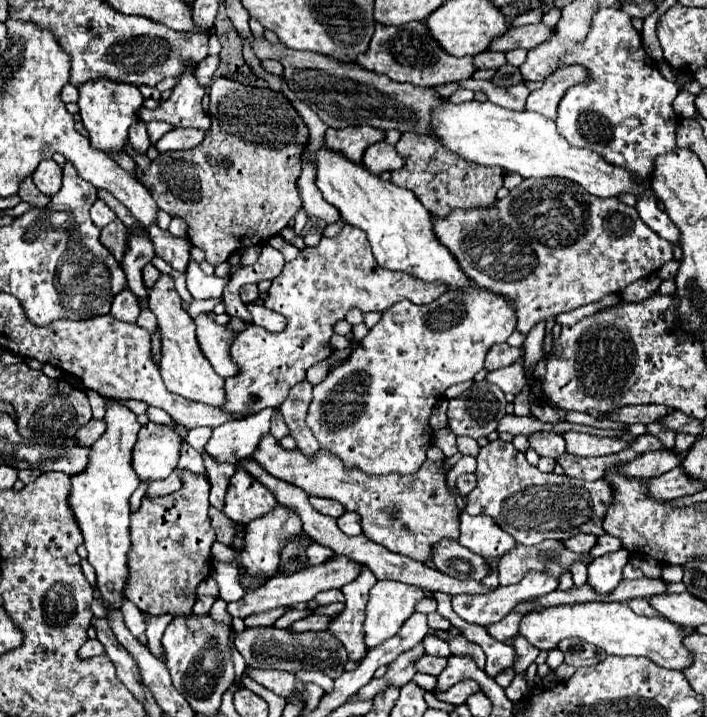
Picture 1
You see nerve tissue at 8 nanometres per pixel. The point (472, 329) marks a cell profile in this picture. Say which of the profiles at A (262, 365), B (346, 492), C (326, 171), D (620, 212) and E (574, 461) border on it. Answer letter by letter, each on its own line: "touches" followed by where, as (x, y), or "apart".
A: touches (414, 302)
B: touches (364, 472)
C: touches (462, 289)
D: touches (506, 299)
E: apart

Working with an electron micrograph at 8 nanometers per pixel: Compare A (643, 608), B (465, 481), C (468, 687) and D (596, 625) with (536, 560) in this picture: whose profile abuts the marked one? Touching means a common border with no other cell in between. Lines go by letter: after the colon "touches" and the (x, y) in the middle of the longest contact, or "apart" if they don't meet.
A: apart
B: apart
C: apart
D: apart

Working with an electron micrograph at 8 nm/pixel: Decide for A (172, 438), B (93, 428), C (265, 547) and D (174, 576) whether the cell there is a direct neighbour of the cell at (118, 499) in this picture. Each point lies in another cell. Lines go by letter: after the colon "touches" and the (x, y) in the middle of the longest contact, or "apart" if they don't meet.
A: touches (131, 456)
B: touches (101, 433)
C: apart
D: touches (126, 554)

